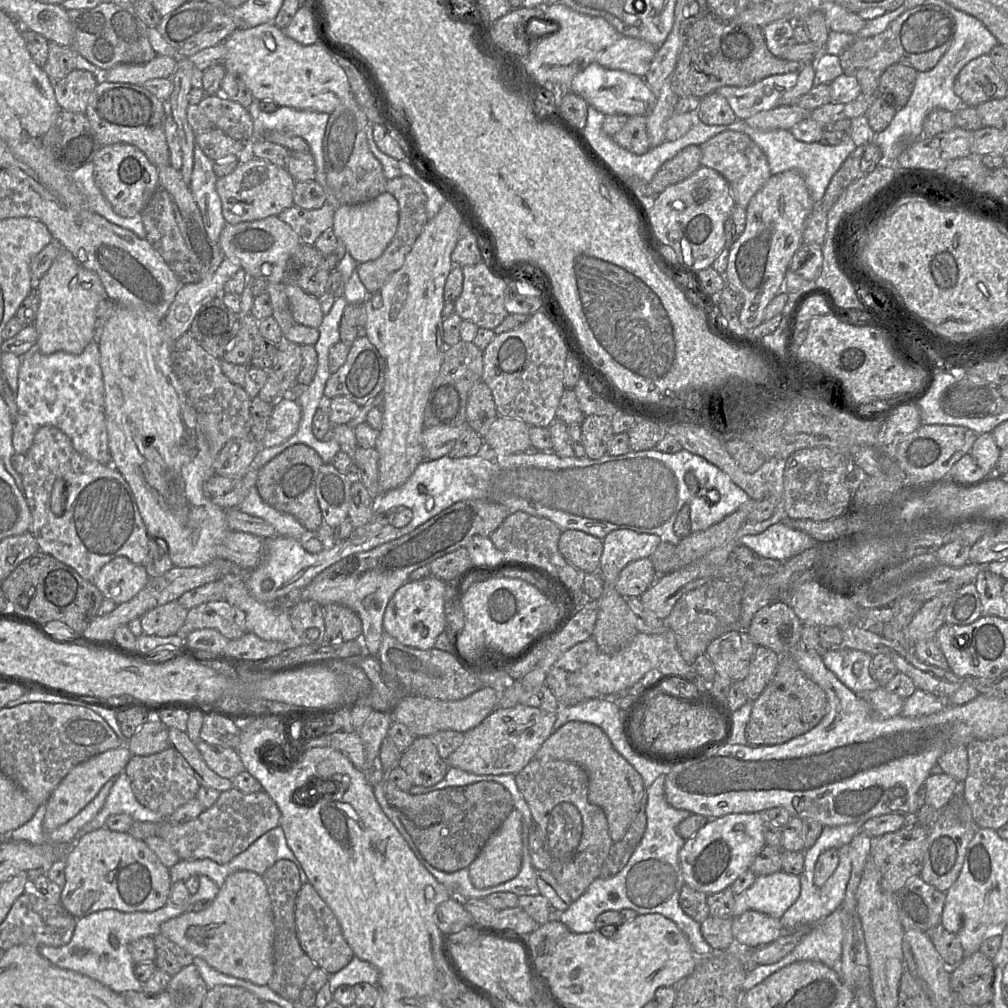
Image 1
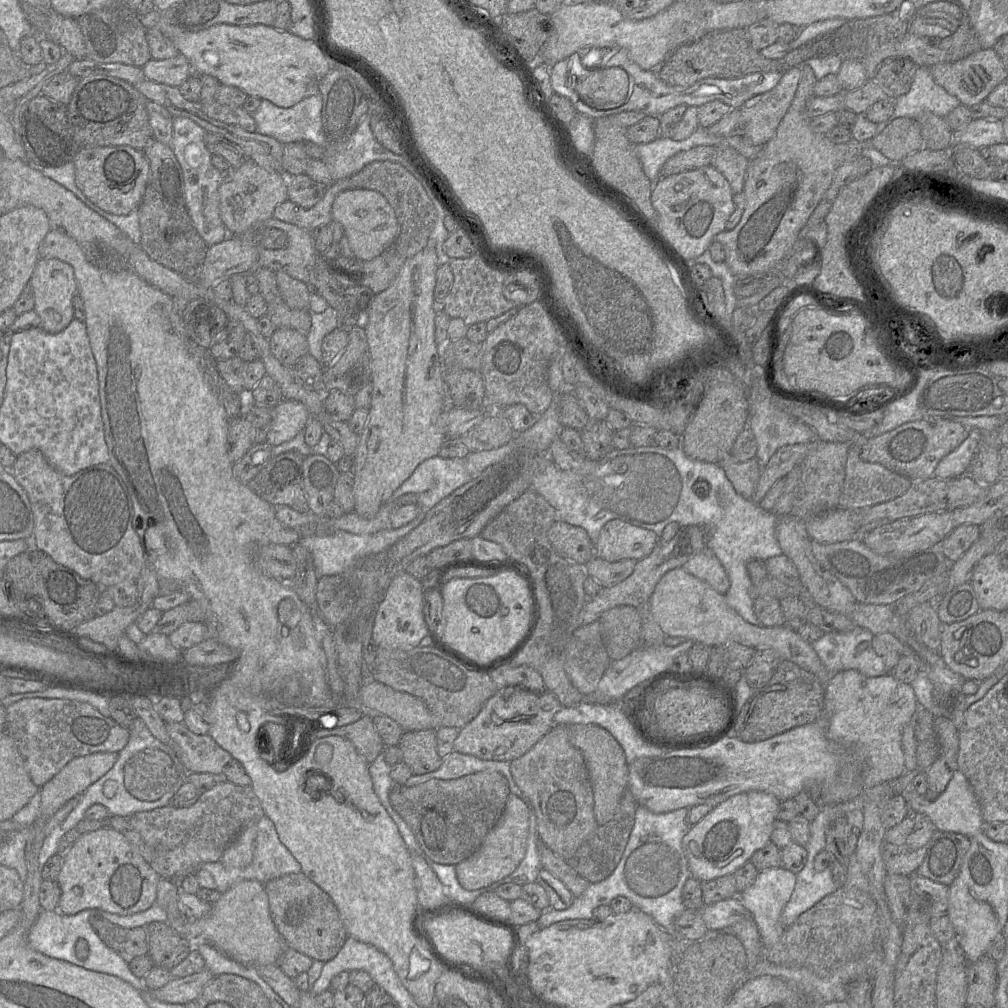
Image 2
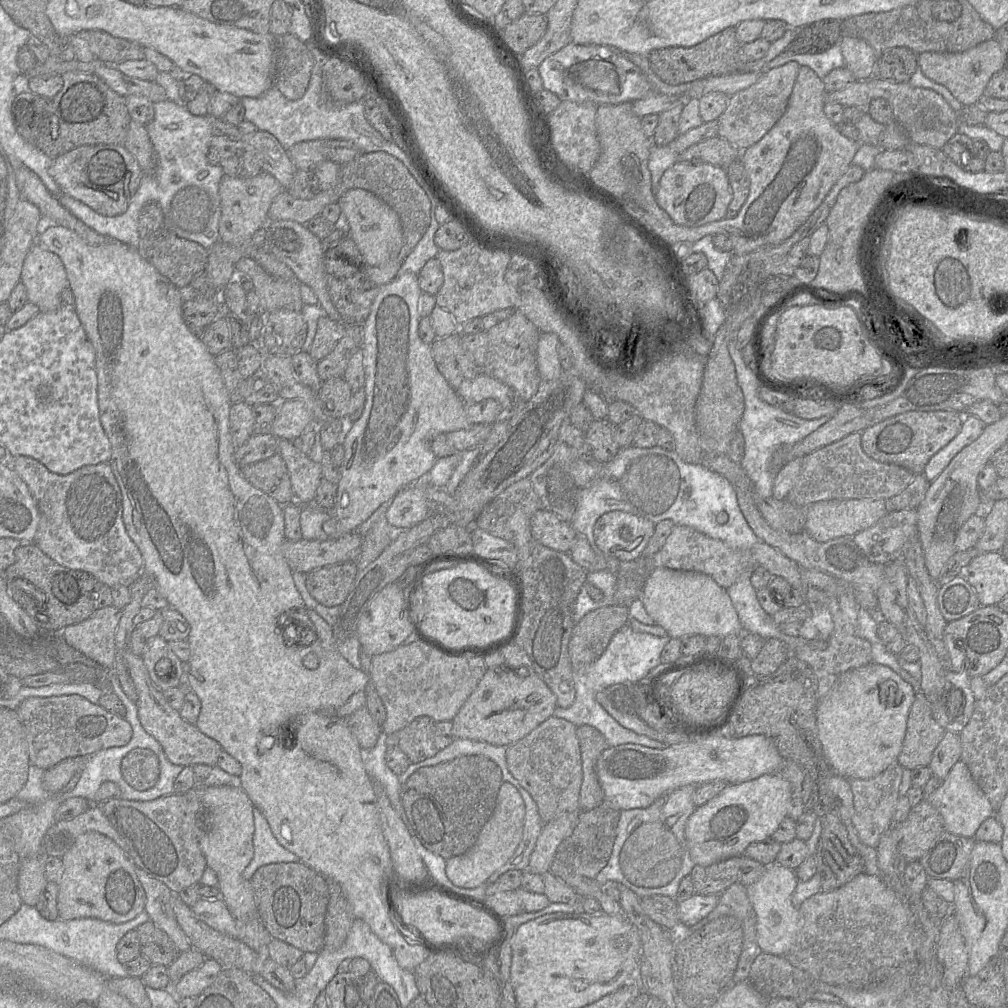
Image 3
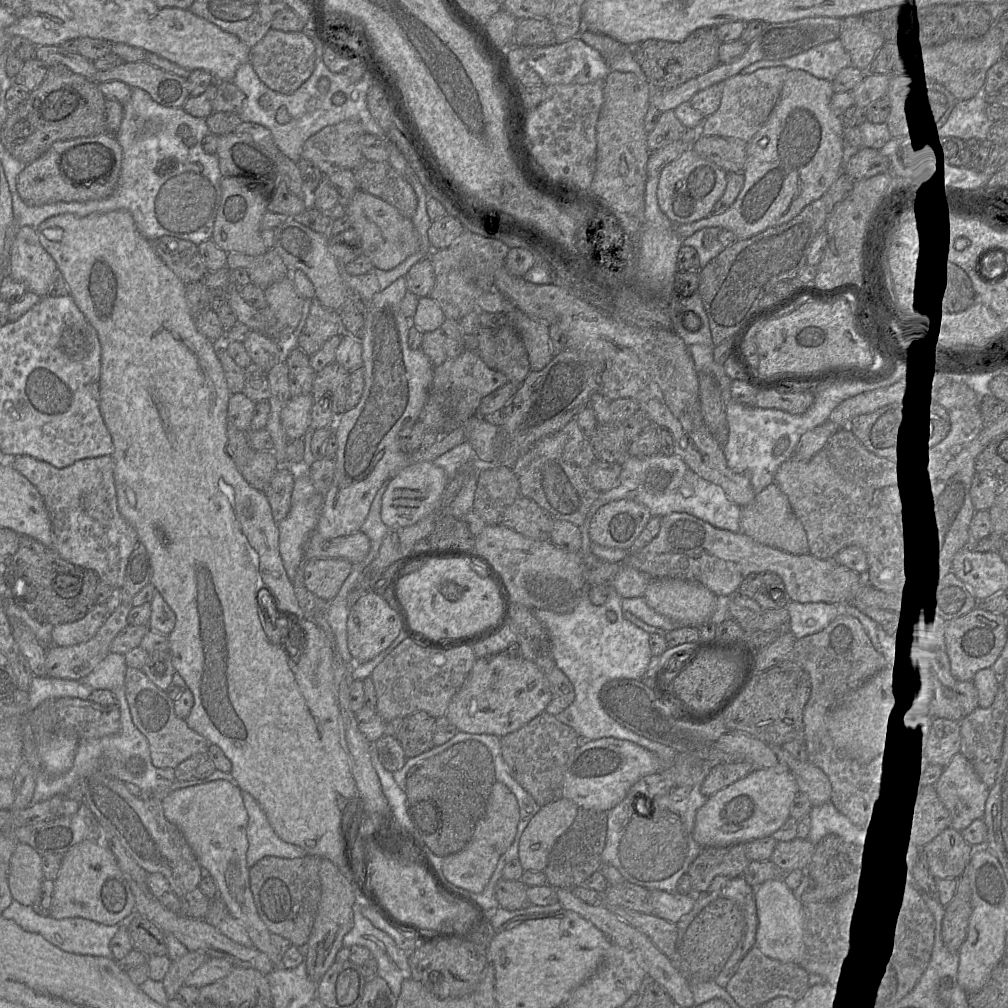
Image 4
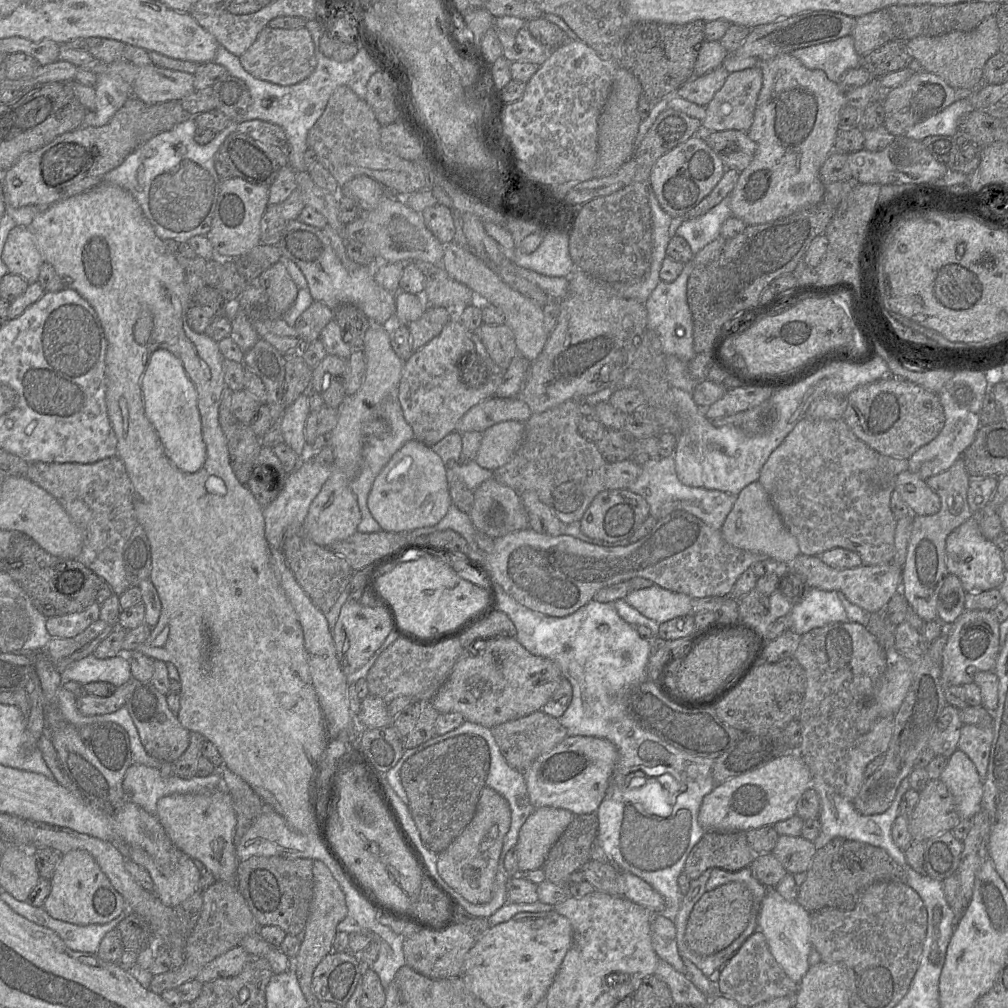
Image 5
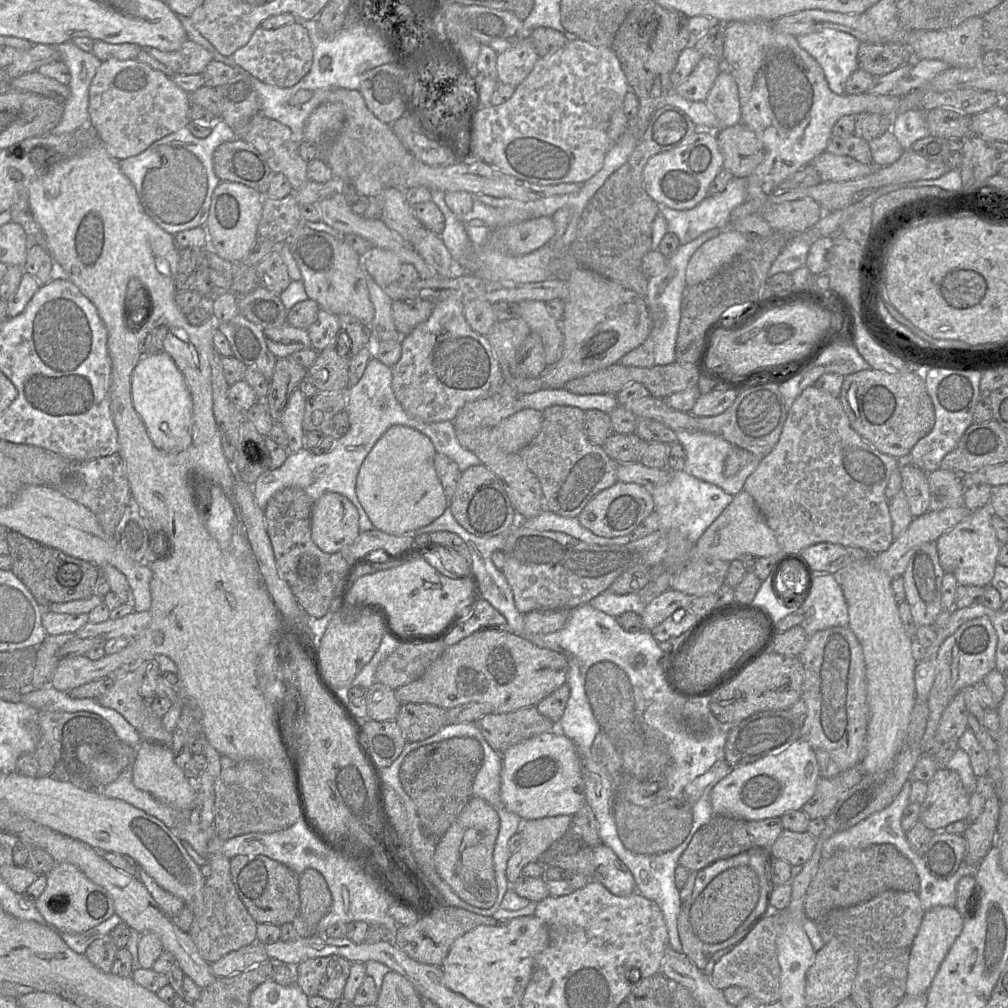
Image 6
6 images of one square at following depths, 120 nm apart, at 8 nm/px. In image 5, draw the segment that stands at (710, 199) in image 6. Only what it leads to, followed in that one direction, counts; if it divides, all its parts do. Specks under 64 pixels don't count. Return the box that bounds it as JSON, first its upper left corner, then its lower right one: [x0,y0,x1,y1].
[676,195,731,256]

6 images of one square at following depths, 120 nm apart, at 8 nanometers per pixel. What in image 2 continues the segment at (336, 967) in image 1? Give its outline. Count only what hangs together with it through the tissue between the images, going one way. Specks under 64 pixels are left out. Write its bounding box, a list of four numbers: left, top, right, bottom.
[264,872,347,962]

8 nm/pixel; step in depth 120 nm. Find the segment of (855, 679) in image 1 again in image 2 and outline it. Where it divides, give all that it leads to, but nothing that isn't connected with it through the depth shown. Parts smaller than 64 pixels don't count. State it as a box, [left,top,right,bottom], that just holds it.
[812,626,888,677]

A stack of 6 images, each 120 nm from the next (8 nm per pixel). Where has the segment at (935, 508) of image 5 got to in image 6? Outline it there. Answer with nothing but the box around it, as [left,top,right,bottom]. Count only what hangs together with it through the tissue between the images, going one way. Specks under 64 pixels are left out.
[899,464,930,518]

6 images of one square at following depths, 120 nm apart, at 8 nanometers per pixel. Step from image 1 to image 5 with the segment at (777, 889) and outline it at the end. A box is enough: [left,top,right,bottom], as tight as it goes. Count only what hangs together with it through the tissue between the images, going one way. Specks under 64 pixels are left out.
[758,888,810,985]

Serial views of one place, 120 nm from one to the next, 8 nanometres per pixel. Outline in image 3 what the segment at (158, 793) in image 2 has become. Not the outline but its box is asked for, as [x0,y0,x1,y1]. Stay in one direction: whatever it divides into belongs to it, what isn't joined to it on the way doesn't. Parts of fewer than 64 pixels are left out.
[121,749,159,791]

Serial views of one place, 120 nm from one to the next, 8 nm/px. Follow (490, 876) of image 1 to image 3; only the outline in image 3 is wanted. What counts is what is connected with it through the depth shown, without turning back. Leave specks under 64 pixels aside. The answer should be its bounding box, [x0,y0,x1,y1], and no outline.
[446,782,525,889]

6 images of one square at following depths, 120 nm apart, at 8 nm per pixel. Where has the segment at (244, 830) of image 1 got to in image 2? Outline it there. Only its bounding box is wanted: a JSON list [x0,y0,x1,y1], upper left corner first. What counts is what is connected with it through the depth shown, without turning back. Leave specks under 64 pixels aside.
[128,781,265,884]

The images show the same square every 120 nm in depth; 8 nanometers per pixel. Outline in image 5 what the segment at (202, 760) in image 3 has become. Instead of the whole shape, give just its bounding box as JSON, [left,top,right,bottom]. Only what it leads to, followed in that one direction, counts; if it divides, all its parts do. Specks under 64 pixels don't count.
[125,678,190,763]

